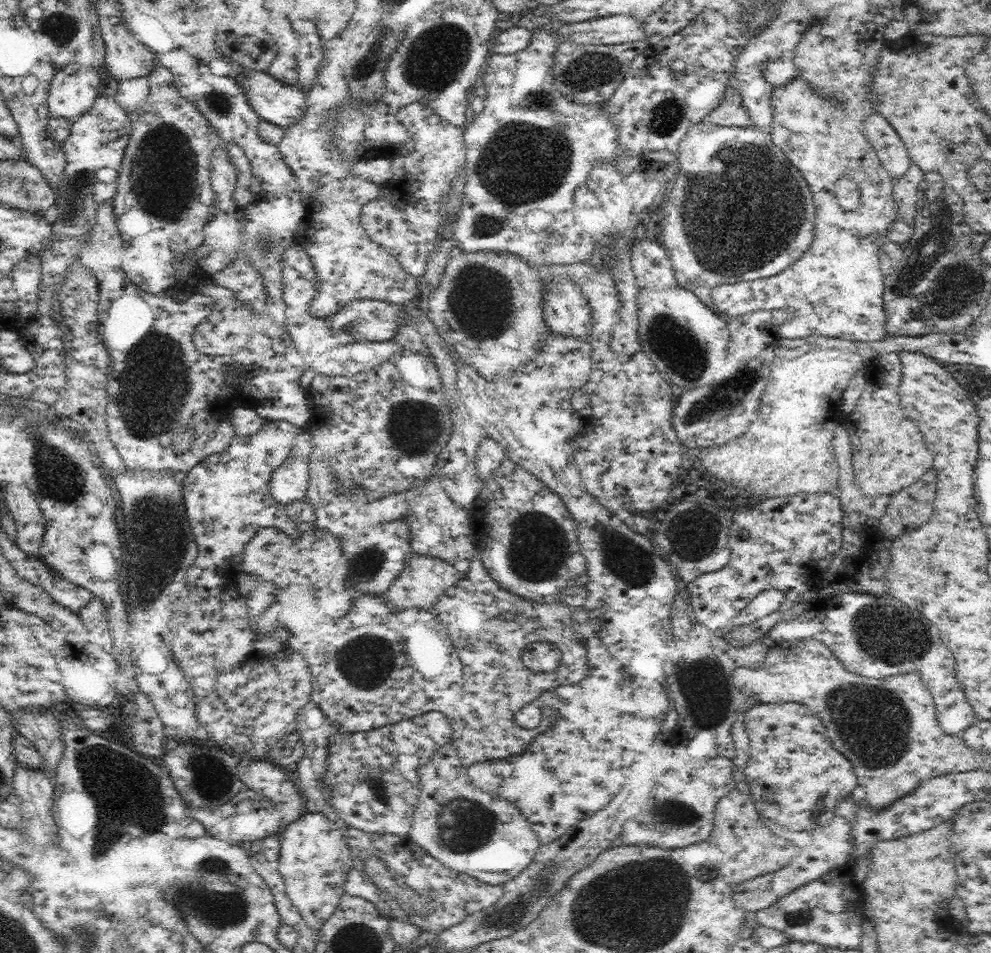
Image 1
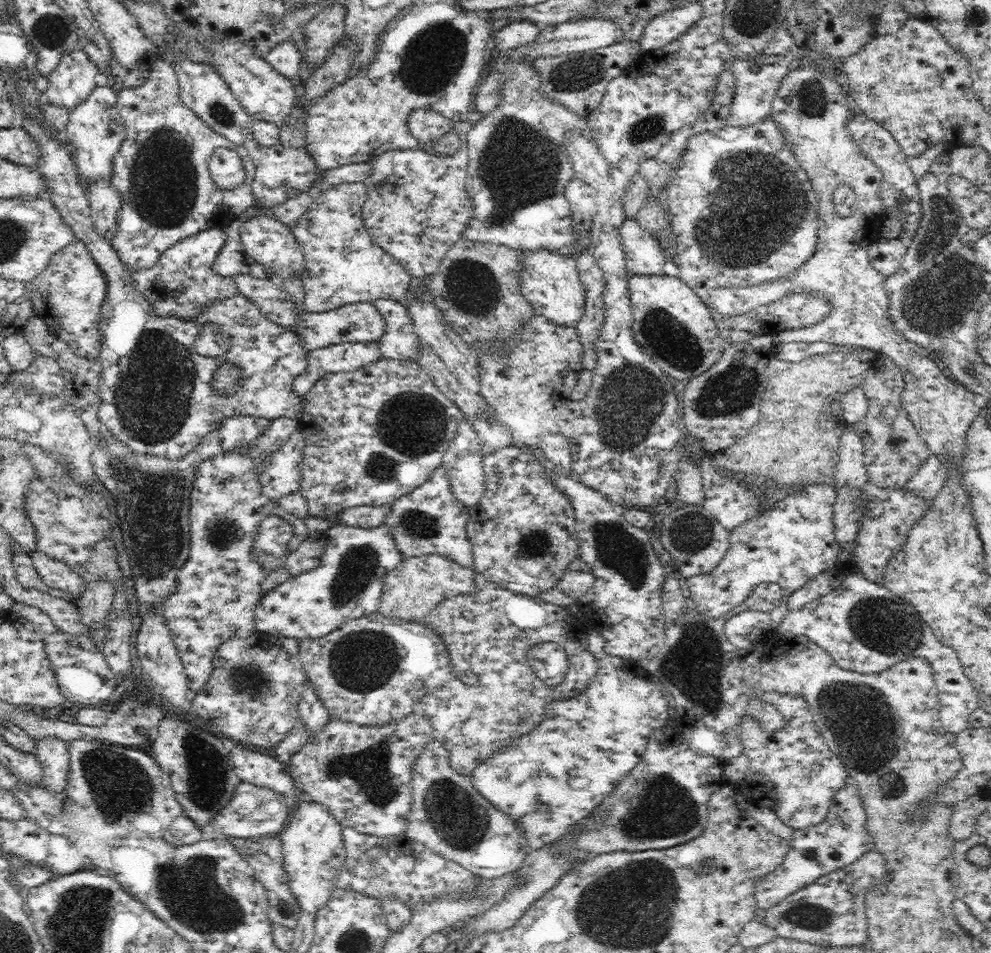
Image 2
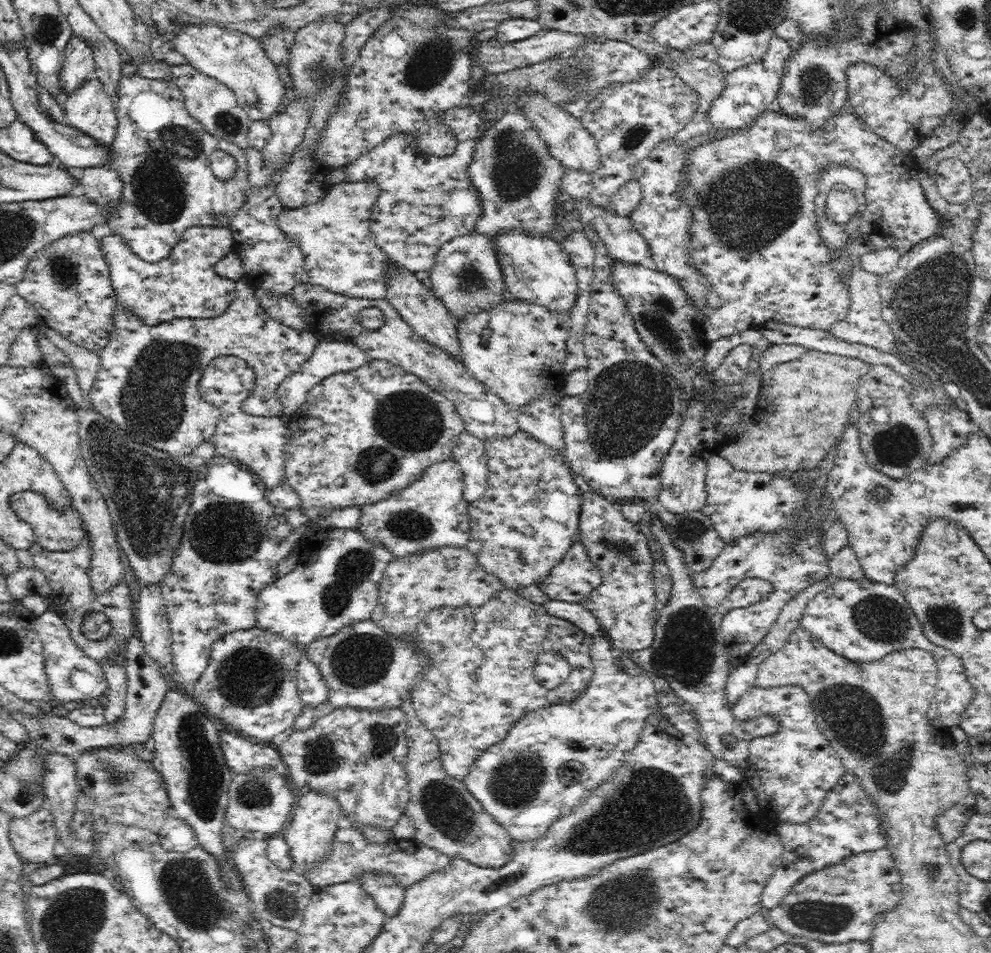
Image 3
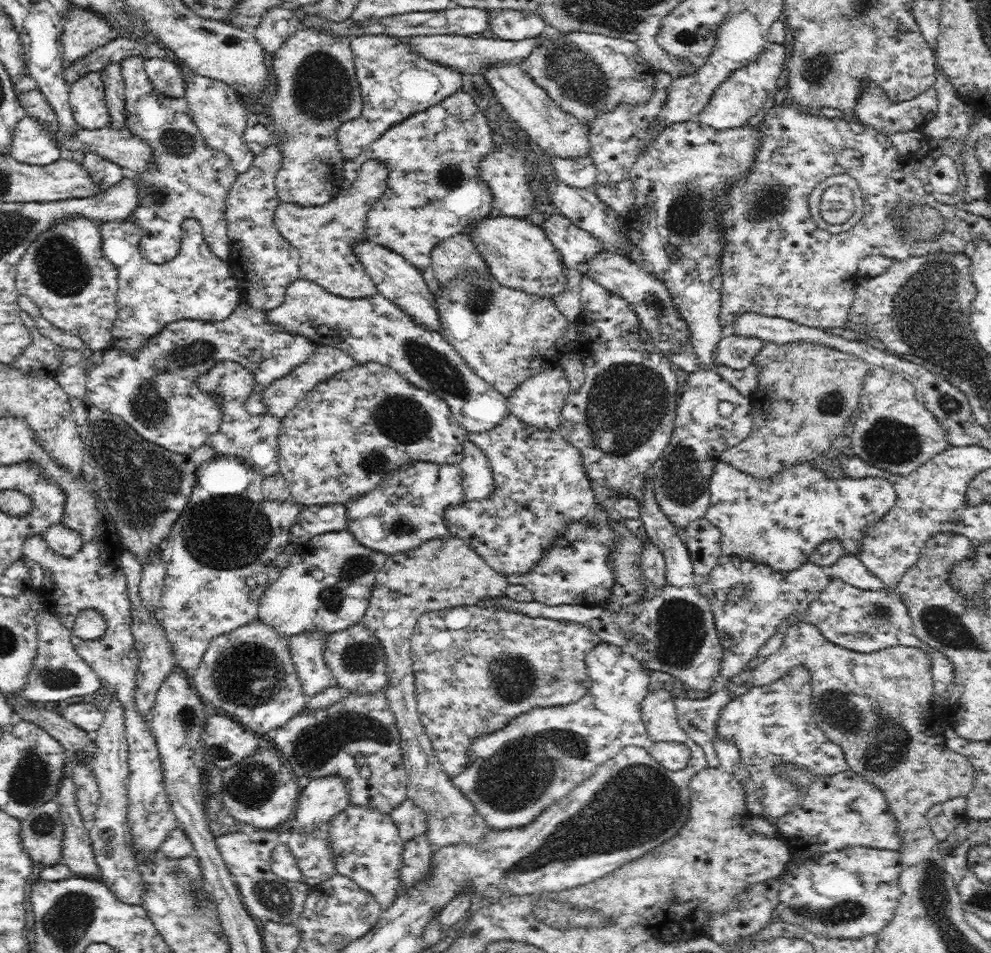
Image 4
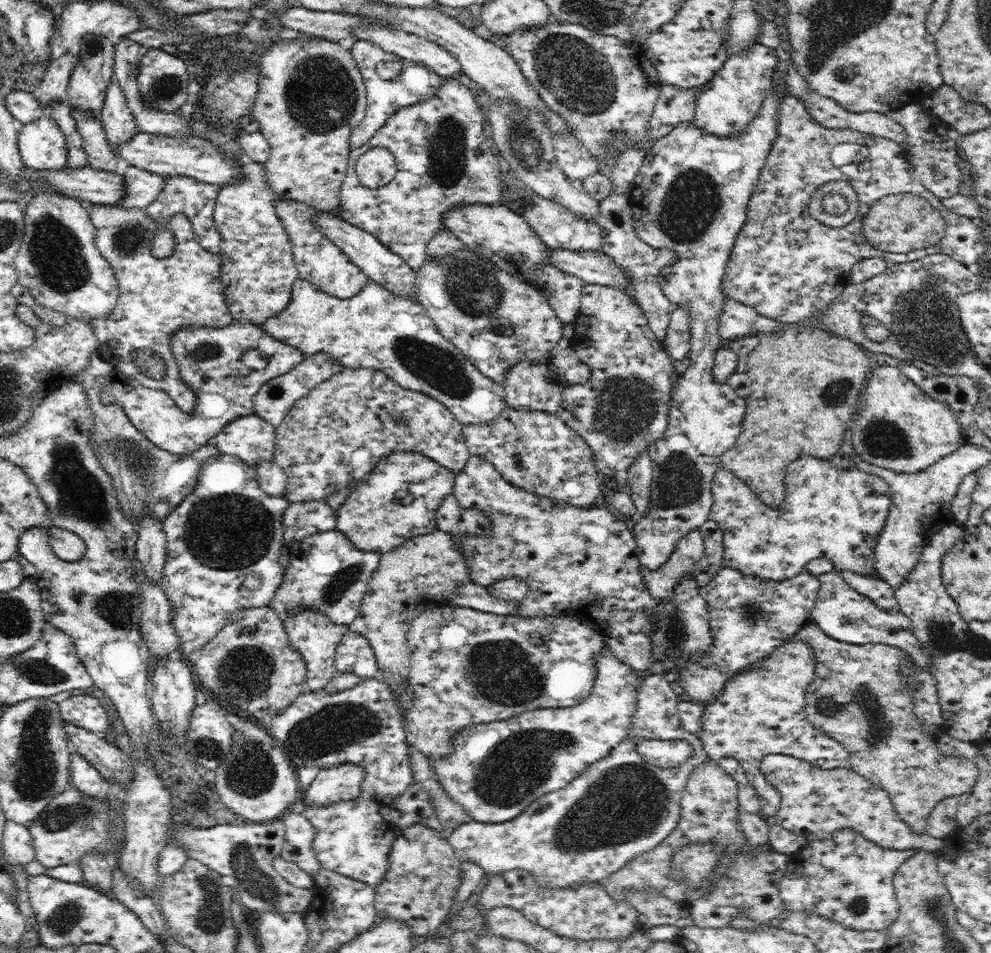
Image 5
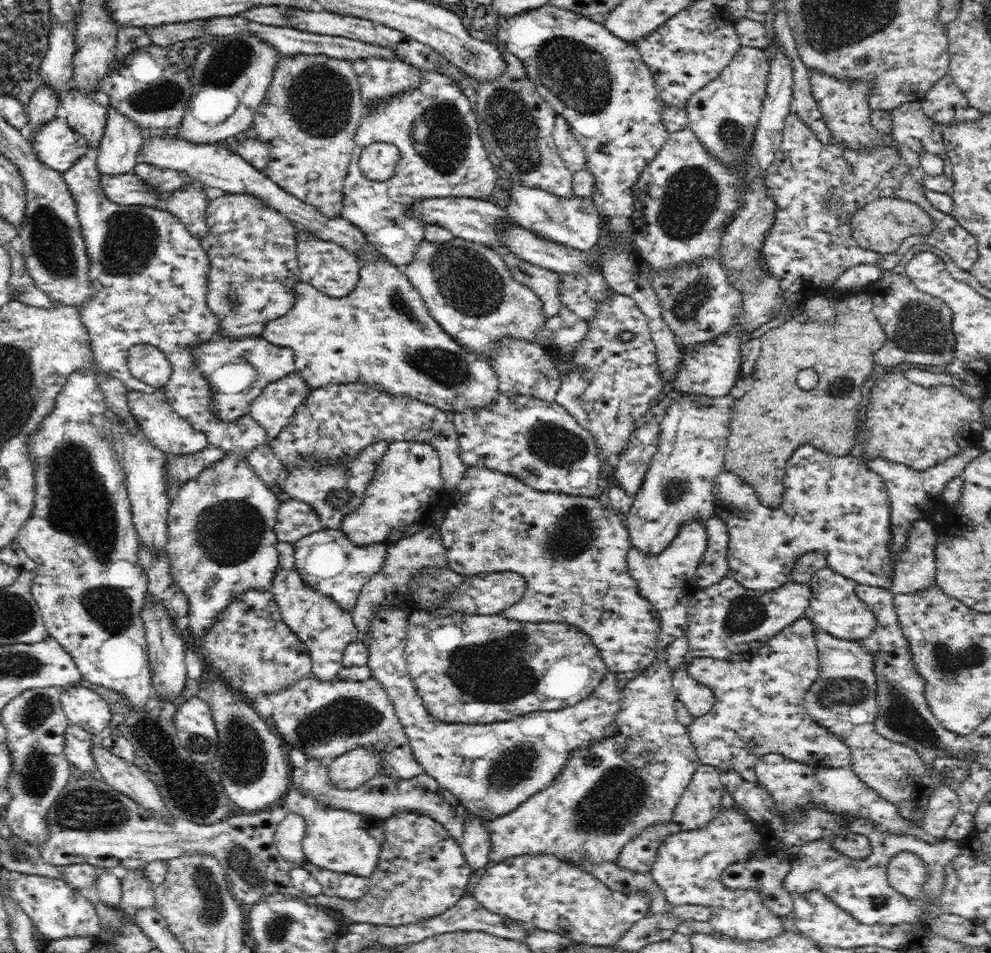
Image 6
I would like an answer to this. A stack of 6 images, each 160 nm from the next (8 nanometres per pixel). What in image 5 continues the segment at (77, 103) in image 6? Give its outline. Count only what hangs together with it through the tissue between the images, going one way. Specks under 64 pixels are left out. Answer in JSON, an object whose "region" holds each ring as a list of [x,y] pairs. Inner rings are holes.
{"region":[[[70,106],[70,113],[72,113],[72,117],[76,121],[76,129],[82,137],[89,165],[96,170],[116,172],[117,156],[114,156],[110,145],[108,145],[106,133],[102,130],[102,122],[81,108],[71,108]]]}

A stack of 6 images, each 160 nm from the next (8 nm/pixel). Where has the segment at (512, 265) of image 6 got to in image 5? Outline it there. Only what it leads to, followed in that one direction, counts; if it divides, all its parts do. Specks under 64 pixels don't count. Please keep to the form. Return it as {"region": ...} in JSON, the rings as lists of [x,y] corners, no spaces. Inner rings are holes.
{"region":[[[549,263],[536,269],[531,284],[549,300],[563,326],[576,321],[580,314],[581,290],[585,285],[582,279],[566,274]]]}

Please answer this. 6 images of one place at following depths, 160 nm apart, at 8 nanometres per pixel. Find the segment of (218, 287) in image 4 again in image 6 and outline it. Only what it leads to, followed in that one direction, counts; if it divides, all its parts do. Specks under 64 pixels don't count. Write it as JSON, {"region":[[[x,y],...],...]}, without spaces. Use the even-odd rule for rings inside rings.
{"region":[[[91,149],[80,157],[65,173],[64,180],[69,186],[76,202],[76,215],[81,225],[84,245],[88,252],[90,271],[88,281],[92,283],[92,294],[79,306],[82,323],[89,333],[90,346],[96,370],[122,381],[128,390],[152,393],[156,388],[138,380],[127,365],[128,349],[135,344],[152,344],[157,346],[172,363],[172,374],[161,387],[168,403],[194,429],[202,431],[208,439],[208,446],[221,448],[227,453],[234,453],[238,458],[247,458],[256,448],[269,442],[263,426],[250,415],[224,422],[218,420],[211,407],[212,391],[207,380],[195,365],[193,352],[203,342],[218,336],[220,322],[210,311],[206,303],[208,292],[208,271],[210,262],[208,254],[202,249],[199,238],[194,238],[178,217],[162,207],[144,205],[118,205],[104,195],[100,189],[100,171],[96,166],[97,153]]]}

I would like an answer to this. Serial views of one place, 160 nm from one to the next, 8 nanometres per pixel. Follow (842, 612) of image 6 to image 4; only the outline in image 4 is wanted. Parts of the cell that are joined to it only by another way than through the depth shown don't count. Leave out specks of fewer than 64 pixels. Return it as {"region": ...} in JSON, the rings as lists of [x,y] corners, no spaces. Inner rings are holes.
{"region":[[[831,578],[826,588],[820,591],[819,597],[811,602],[805,616],[806,621],[817,626],[830,642],[848,650],[868,653],[898,645],[918,647],[924,650],[924,653],[932,659],[933,688],[942,701],[941,711],[945,712],[950,706],[947,697],[954,679],[952,662],[942,654],[934,654],[929,646],[915,635],[913,620],[896,590],[888,588],[879,591],[862,590],[842,579]]]}

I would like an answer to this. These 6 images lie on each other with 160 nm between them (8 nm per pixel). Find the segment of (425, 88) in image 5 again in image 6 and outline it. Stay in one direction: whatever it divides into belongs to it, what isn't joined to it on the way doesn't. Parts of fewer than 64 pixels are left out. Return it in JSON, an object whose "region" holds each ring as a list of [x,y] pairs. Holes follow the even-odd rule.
{"region":[[[364,57],[351,63],[360,83],[364,105],[418,88],[422,80],[421,69],[400,59]]]}

